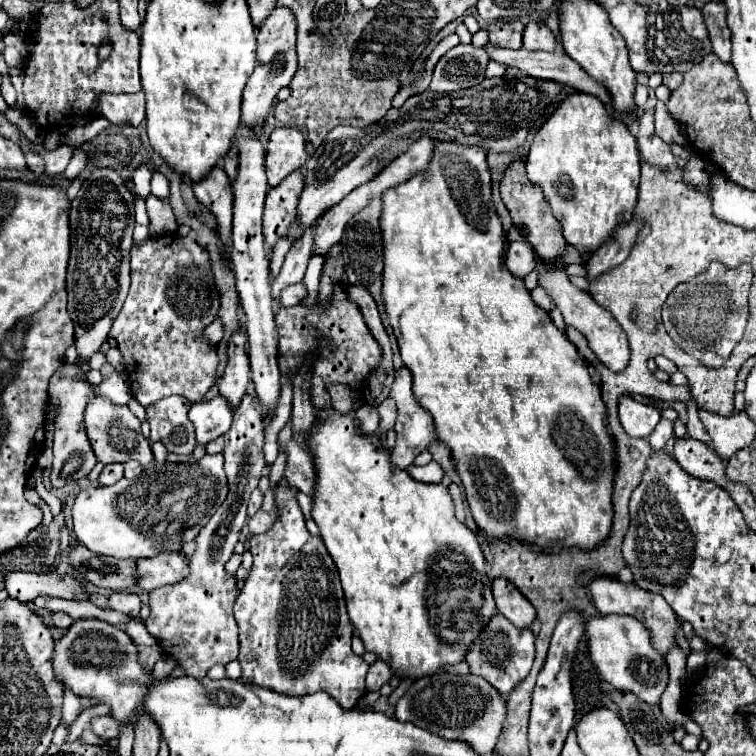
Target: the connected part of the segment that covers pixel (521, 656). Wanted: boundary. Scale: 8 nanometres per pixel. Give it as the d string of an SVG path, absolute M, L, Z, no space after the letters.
M494 615L492 621L486 625L480 643L468 651L466 661L474 675L488 679L502 695L512 693L518 683L530 673L534 661L534 635L530 629L516 629L504 615Z

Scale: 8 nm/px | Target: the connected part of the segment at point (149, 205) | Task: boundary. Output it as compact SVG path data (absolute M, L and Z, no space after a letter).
M154 195L146 199L146 209L150 217L150 237L162 237L172 235L178 229L178 223L174 219L174 213L168 205L168 201L162 201Z

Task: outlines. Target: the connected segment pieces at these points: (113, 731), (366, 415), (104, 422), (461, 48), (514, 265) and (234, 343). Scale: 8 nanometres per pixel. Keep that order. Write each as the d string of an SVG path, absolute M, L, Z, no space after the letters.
M108 715L96 717L94 721L90 721L90 731L94 735L98 735L102 741L112 741L112 739L118 739L118 735L120 735L120 727L116 727L116 723L112 723L112 719L108 719Z
M364 405L356 411L356 419L360 423L360 433L364 435L372 435L378 427L378 415L376 415L376 409L372 405Z
M100 395L92 397L86 411L84 411L86 431L90 437L90 443L94 447L94 453L98 461L104 465L108 463L126 463L130 459L136 459L144 469L148 469L154 463L154 453L150 447L150 441L140 431L138 417L128 409L128 405L114 405L108 399L102 399Z
M456 45L438 63L432 73L430 91L452 93L474 87L484 79L488 57L474 45Z
M510 243L504 255L504 265L514 277L526 277L534 269L534 255L524 243Z
M238 327L226 347L228 365L220 379L220 395L228 399L232 409L236 409L236 403L244 397L244 391L250 383L250 361L246 353L246 335L244 327Z

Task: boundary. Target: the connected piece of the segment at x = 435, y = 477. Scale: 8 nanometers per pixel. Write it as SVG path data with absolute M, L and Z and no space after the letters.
M428 463L426 467L418 467L418 465L410 465L408 469L408 475L412 477L412 479L416 479L416 481L420 481L420 483L440 483L442 481L442 477L444 477L444 471L442 471L442 467L438 465L438 463Z

